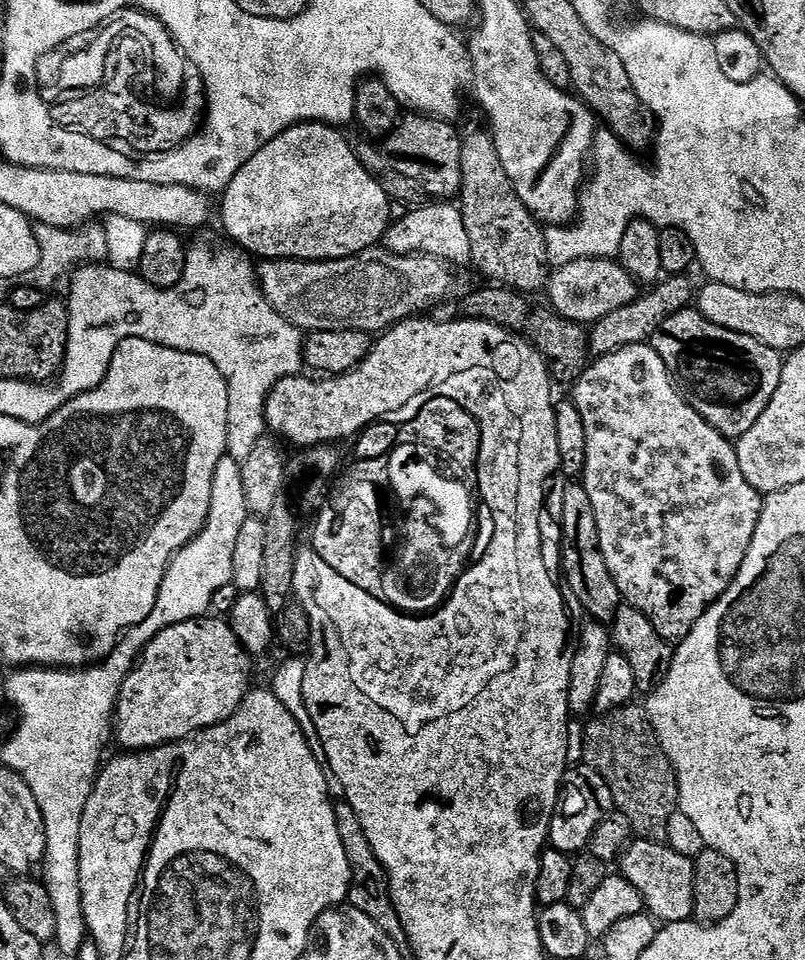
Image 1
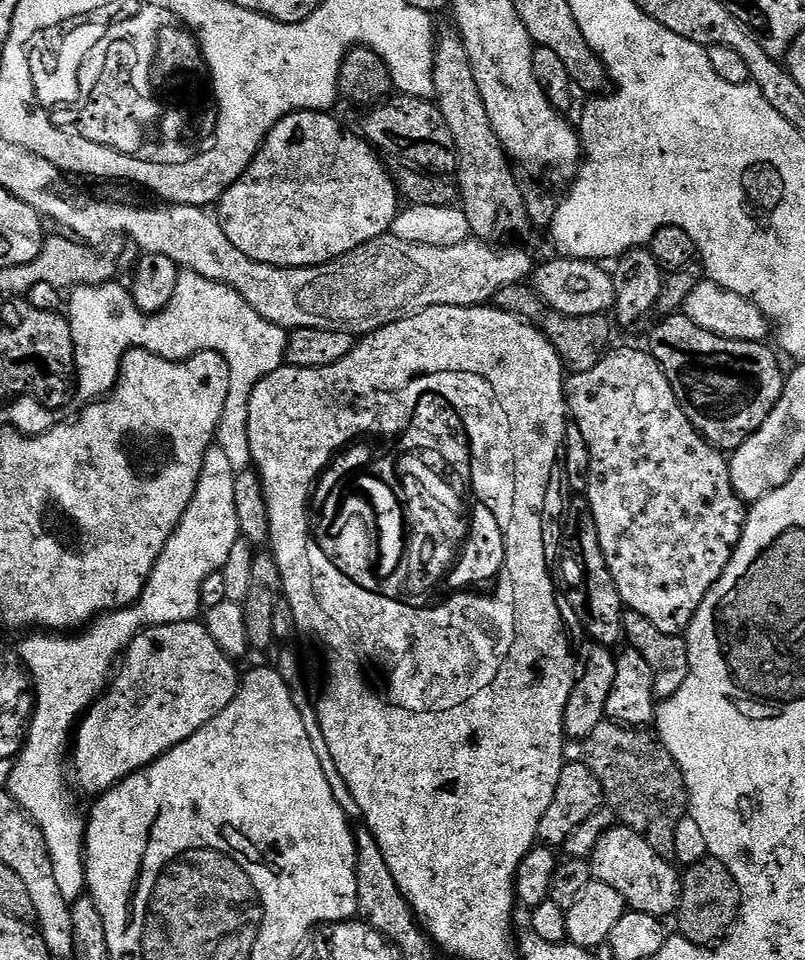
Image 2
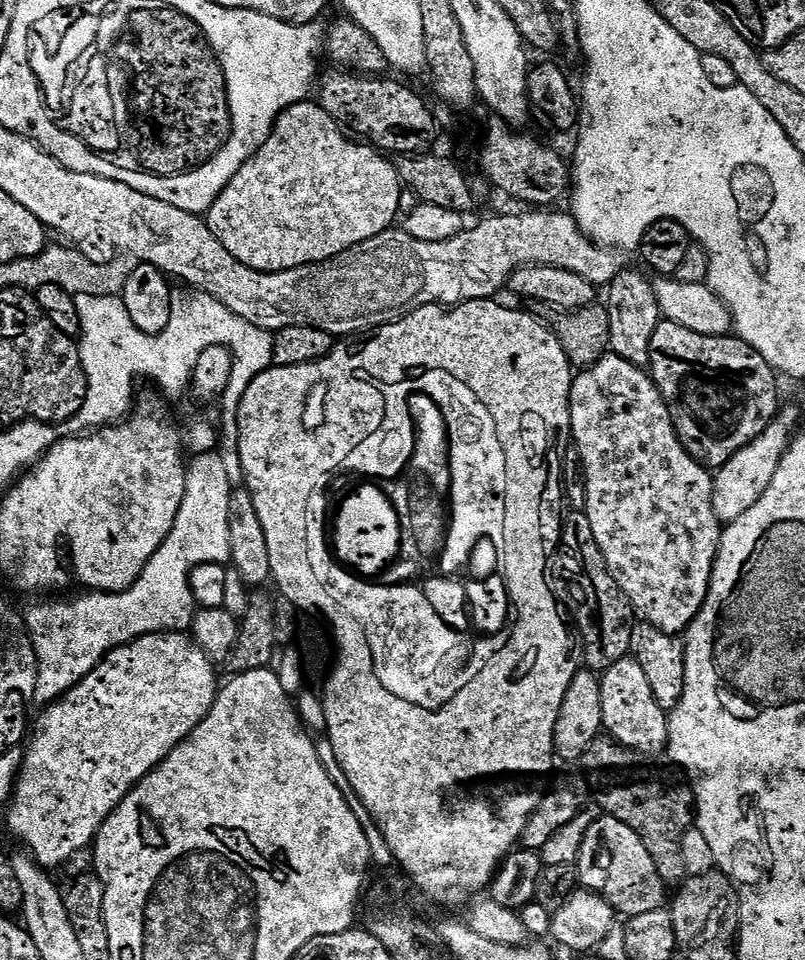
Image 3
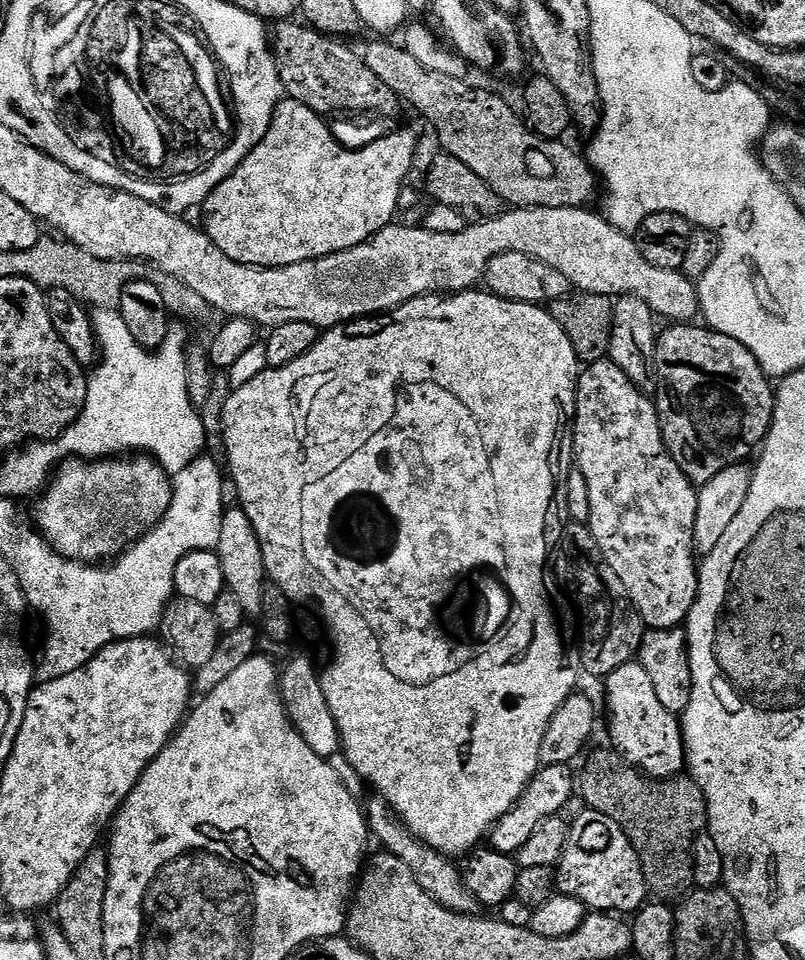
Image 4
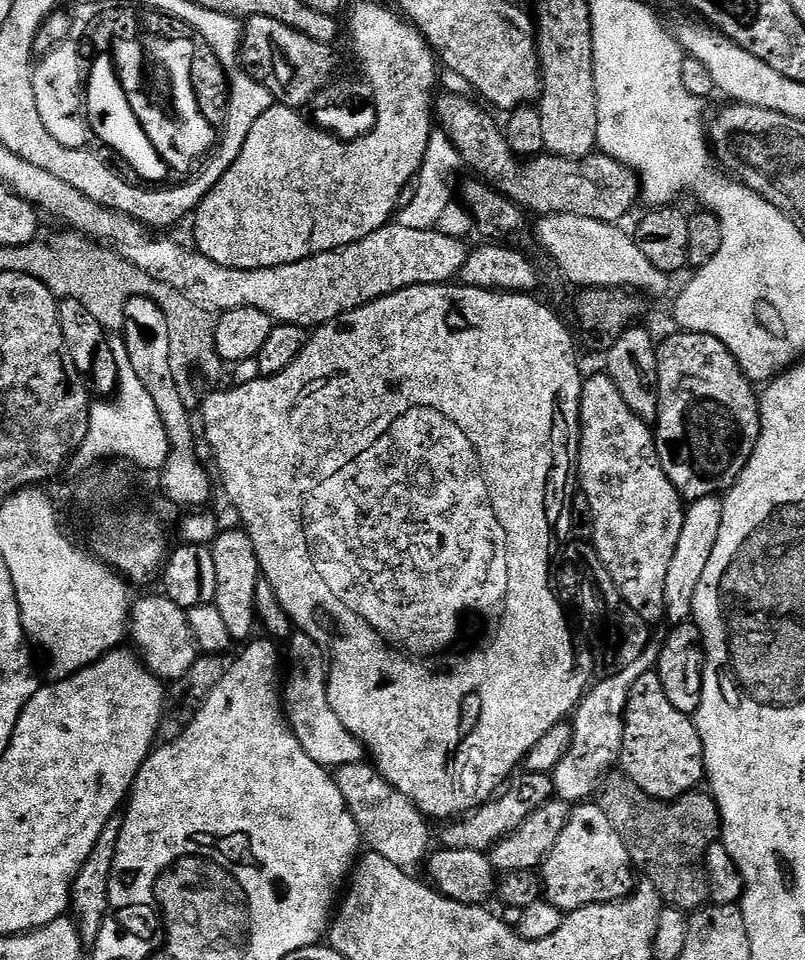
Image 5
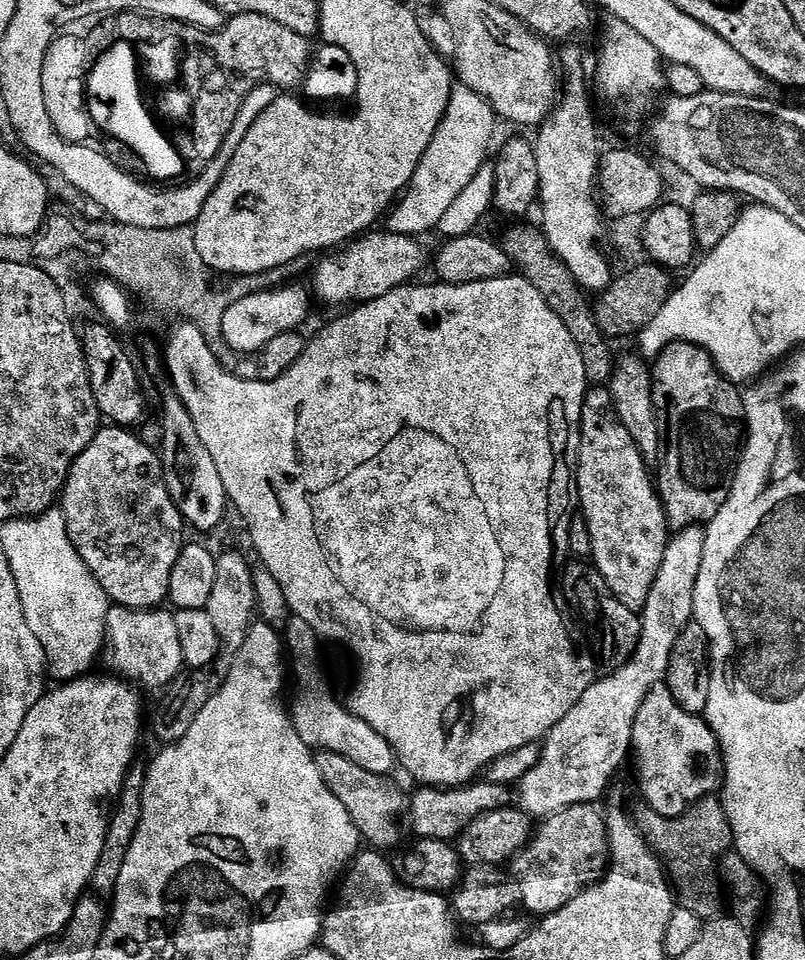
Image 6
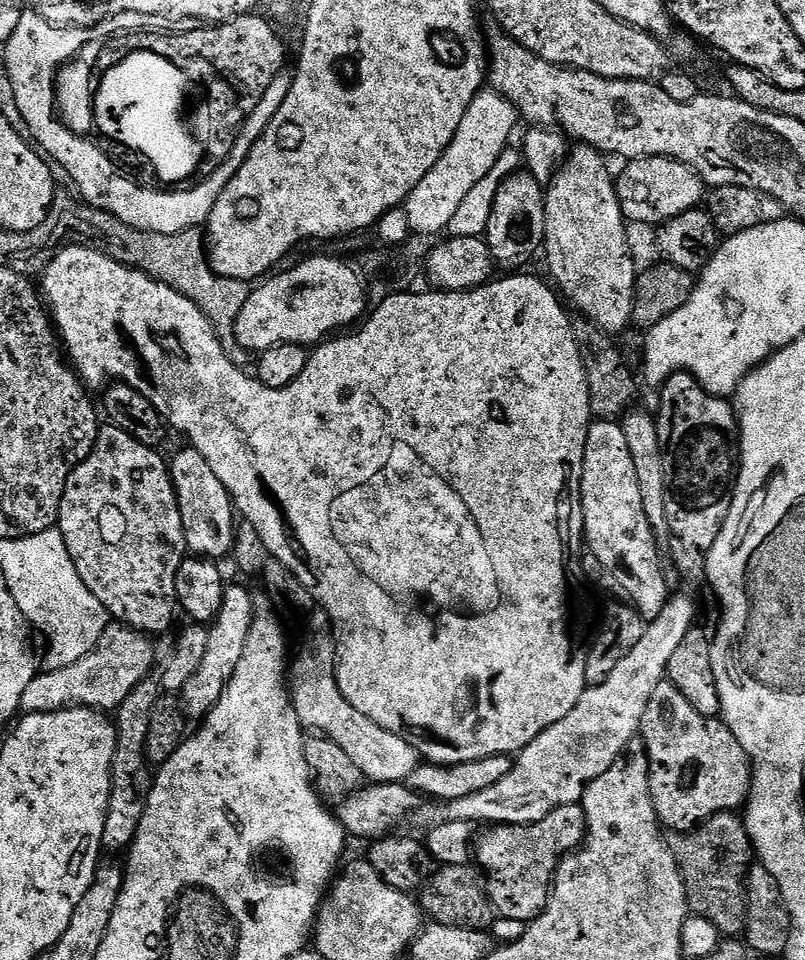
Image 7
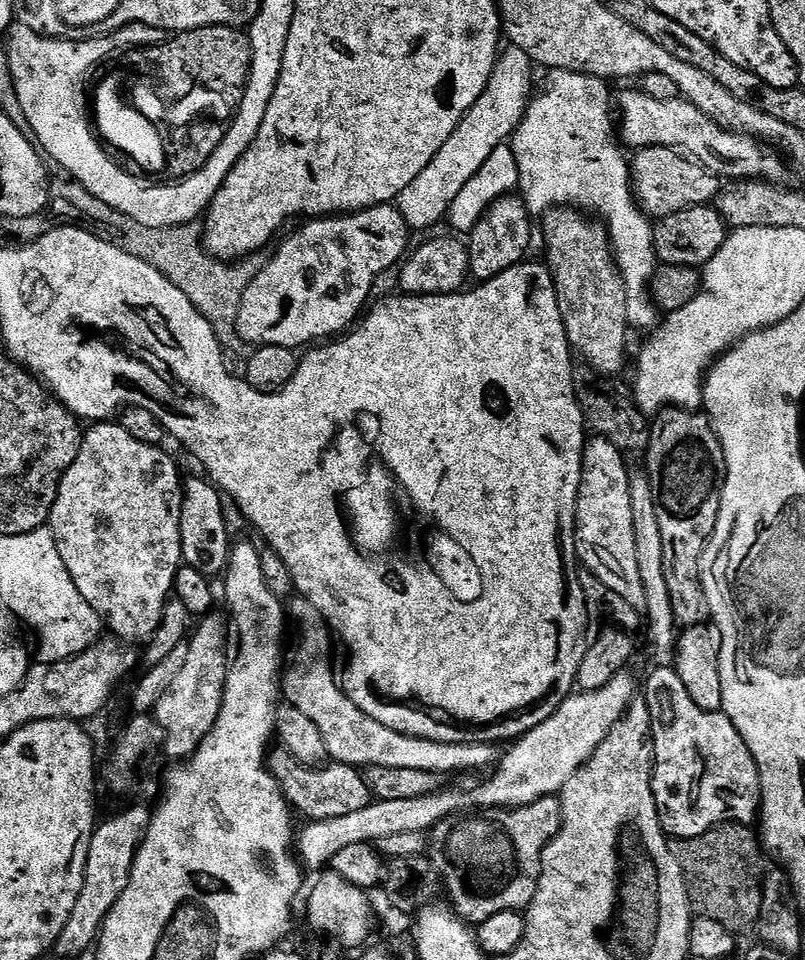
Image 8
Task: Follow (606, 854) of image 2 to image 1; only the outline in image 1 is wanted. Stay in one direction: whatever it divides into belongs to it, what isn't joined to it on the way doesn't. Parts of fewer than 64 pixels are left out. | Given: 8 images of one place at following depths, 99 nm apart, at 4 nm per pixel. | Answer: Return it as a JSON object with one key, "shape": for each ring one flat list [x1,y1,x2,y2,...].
{"shape":[[636,838,624,849,619,864,619,875,626,877,630,886,642,894,647,915,653,920,673,924,693,919,696,865,692,858,676,853,667,843,655,844,652,840]]}

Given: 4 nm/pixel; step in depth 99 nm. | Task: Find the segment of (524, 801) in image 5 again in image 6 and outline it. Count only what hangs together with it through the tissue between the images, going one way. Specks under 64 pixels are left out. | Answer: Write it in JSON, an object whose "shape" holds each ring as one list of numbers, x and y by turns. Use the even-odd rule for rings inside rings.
{"shape":[[473,782,467,786,445,790,442,788,429,788,420,786,417,792,410,796,406,804,406,820,412,823,415,835,421,840,455,841,460,831,474,818,492,812,495,808,505,807,503,784,490,784,487,782],[481,783,481,784,480,784]]}

